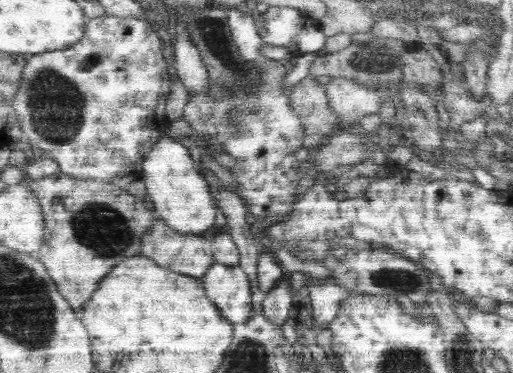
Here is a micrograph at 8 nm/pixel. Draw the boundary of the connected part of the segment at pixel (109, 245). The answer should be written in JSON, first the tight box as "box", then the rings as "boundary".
{"box":[24,172,157,307],"boundary":[[[58,172],[41,179],[27,179],[24,184],[37,196],[45,221],[44,242],[35,252],[36,258],[43,261],[51,279],[57,283],[59,293],[73,307],[81,307],[83,303],[87,303],[101,279],[117,263],[141,253],[141,237],[157,220],[152,206],[111,182],[77,179]]]}

